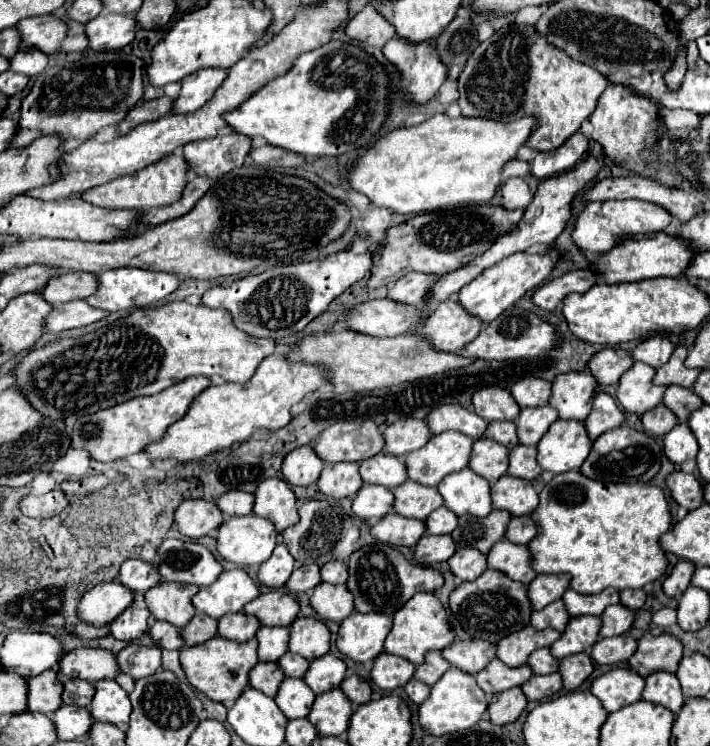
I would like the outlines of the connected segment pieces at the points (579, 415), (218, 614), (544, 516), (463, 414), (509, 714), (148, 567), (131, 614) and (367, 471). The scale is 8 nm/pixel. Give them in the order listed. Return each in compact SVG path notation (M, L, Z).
M590 372L558 374L552 382L550 406L556 408L564 420L586 420L596 392L598 382Z
M236 568L222 572L220 578L208 588L202 588L192 602L196 610L212 614L214 618L222 618L224 614L240 612L244 604L254 600L258 594L260 588L256 580L252 580L246 570Z
M580 470L564 472L544 486L532 520L542 528L528 544L534 570L538 574L572 574L570 588L580 594L598 594L604 588L642 588L668 570L660 536L670 530L672 516L658 486L596 482Z
M444 404L428 414L428 426L430 426L432 434L440 434L444 430L458 430L458 432L478 440L484 436L486 428L488 428L488 420L480 418L476 412L472 412L460 404Z
M510 688L504 692L498 692L492 696L490 706L488 706L488 714L490 720L496 724L508 724L508 722L516 722L518 716L522 714L522 710L526 708L528 700L522 692L522 688Z
M136 558L136 560L126 560L122 564L118 580L122 584L126 584L128 588L144 594L148 588L152 588L160 582L160 572L158 572L156 564Z
M126 608L112 624L110 624L110 630L112 630L112 636L118 638L118 640L126 640L126 642L132 642L136 638L140 638L146 630L148 630L148 620L150 612L148 610L142 610L142 608Z
M380 452L360 464L360 474L366 484L380 484L386 488L396 488L408 480L406 464L392 454Z

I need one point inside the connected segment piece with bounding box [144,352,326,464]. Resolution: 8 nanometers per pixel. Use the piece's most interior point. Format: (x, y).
(228, 414)

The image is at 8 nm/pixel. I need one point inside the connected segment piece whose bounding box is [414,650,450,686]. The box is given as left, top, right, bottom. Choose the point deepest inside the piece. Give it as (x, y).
(434, 666)

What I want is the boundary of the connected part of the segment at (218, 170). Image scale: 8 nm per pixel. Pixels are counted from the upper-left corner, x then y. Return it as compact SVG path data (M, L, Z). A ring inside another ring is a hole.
M230 132L210 140L188 142L188 146L184 146L184 158L190 170L194 170L198 176L208 176L214 180L234 168L240 168L250 148L250 138Z

